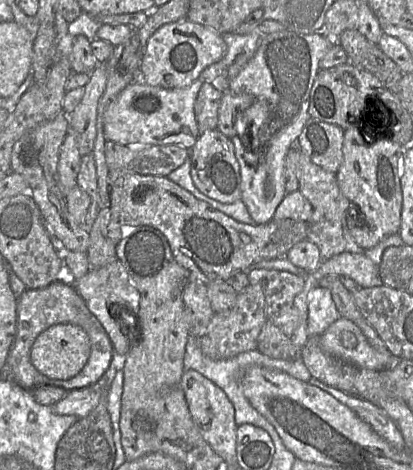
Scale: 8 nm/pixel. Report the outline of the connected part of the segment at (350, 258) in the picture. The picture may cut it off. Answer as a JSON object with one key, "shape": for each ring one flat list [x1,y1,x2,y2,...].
{"shape":[[342,252,323,260,317,269,308,272,303,290,309,292,318,286,319,278,338,275,353,279,358,287,368,288,382,285,379,264,365,254]]}

